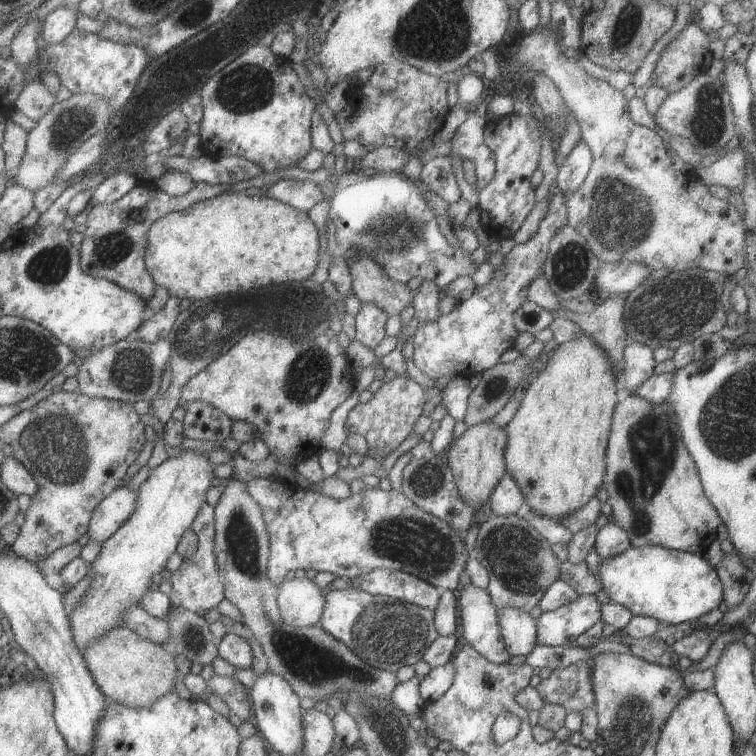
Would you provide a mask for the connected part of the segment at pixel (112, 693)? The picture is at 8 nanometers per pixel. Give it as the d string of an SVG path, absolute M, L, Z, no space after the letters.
M127 626L112 630L102 639L92 643L83 654L90 671L96 678L101 690L105 693L106 698L138 709L152 707L162 696L175 693L175 680L183 678L179 675L179 668L175 664L174 654L169 652L167 647L149 639L144 639L137 631L131 630Z

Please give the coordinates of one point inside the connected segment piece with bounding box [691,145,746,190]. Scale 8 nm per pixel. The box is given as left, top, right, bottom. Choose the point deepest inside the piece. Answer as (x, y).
(729, 171)

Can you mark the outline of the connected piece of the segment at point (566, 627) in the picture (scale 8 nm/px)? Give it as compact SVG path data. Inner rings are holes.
M588 594L579 595L575 600L554 611L542 613L538 618L538 644L552 647L576 646L575 639L577 636L599 620L599 608L601 607L602 604L597 602L597 598L593 594Z

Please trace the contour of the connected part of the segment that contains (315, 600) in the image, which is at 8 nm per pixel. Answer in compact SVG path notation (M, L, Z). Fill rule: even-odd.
M309 578L285 580L278 596L284 622L296 627L310 627L322 622L328 600L321 590Z

